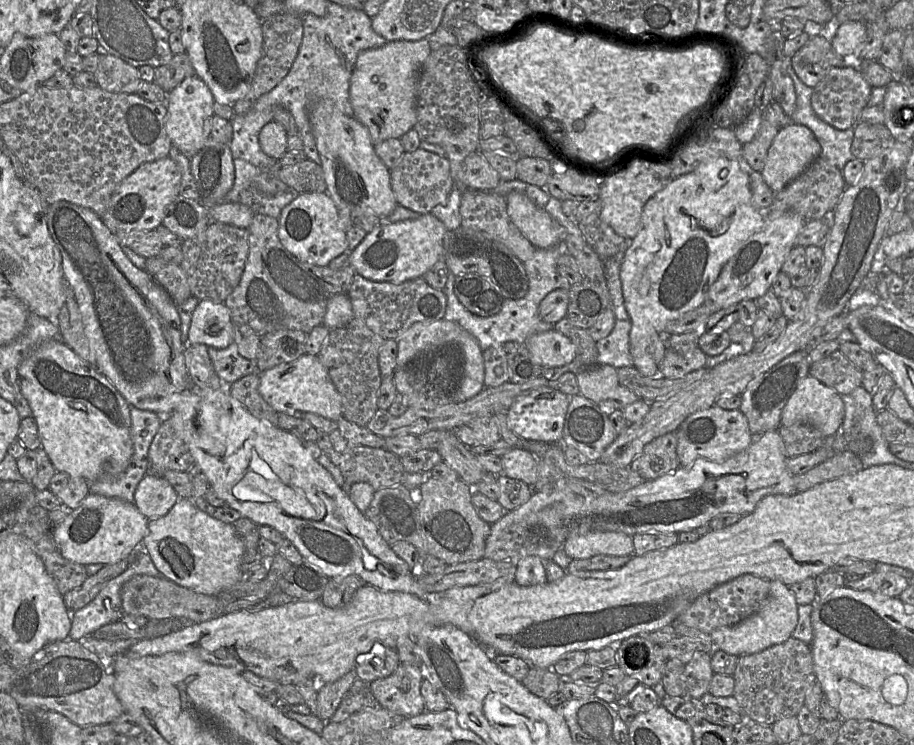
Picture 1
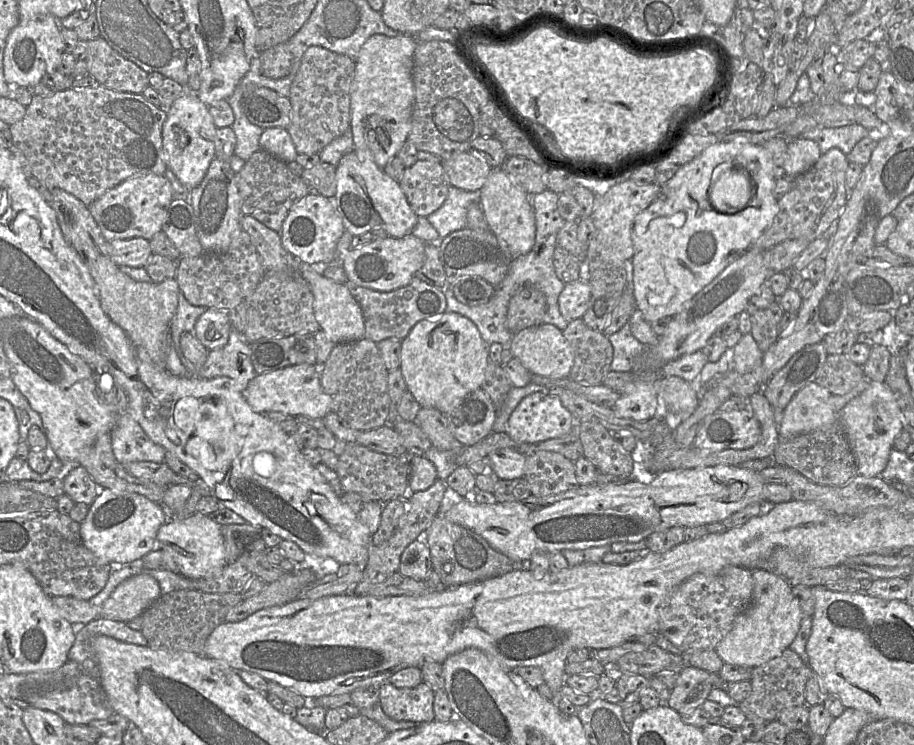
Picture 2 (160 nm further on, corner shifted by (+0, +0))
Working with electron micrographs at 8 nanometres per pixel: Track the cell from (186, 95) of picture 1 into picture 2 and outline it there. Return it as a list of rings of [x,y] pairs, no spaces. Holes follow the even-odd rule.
[[[186,91],[168,110],[162,132],[166,163],[178,180],[190,190],[200,184],[211,161],[216,157],[216,130],[209,106],[194,92]]]

